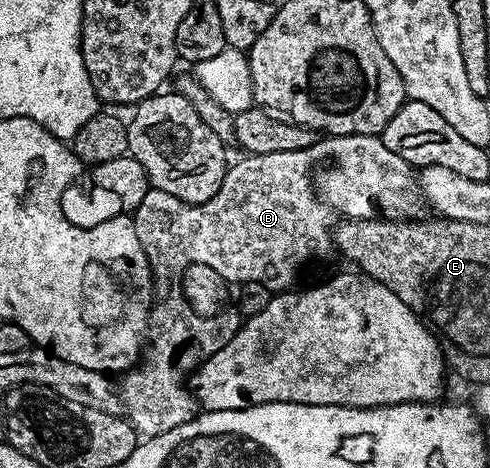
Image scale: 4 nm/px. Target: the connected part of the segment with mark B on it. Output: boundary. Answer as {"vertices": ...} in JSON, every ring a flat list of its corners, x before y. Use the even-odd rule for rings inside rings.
{"vertices":[[326,135,324,138,319,138,311,146,307,146,303,150,283,150,283,154,259,154,258,156,250,156,248,154,240,157,242,160,232,161,231,170,226,171,223,178,223,186,219,186,219,194,215,194,215,198,211,198,207,202,202,204,188,204,183,202,179,198,175,198,175,194,167,194,163,190,150,187,147,198,143,198,143,202,139,202,137,208,132,209,131,219,135,226,135,235,139,238,139,246,143,246,143,254,147,258,149,263,149,269,153,275,153,310,149,314,149,322,151,325,151,343,148,345,147,352,153,355,153,360,148,358,142,359,140,363,129,369,124,373,123,379,120,381,119,391,121,393,121,402,123,405,124,415,127,417,130,424,137,429,138,433,142,437,148,438,151,436,158,436,163,434,167,430,175,430,175,426,183,426,183,422,193,419,199,412,199,401,192,391,189,392,185,389,185,380,181,377,181,372,172,364,172,360,178,356,181,360,194,360,194,362,200,362,208,356,214,356,216,352,221,349,223,343,223,336,220,336,217,332,197,332,203,324,202,317,195,314,195,310,191,310,191,306,187,302,187,298,183,294,181,289,181,279,183,274,187,270,187,266,192,264,202,264,203,266,211,266,211,270,219,270,221,277,227,282,248,282,254,280,260,284,265,284,269,287,269,291,276,294,292,289,293,279,297,276,297,268,304,266,308,260,313,260,316,256,325,256,334,247,333,238,331,235,331,229,334,227,335,222,327,222,327,220,333,220,327,218,327,214,333,210,333,208,341,208,343,210,343,218,349,222,369,222,377,217,384,217,384,219,391,221,398,220,411,220,422,215,421,212,427,208,427,201,421,191,421,185,418,177,415,175,414,165,408,164,403,158,399,158,399,154,391,154,391,150,387,150,387,146,383,146,383,142,377,136,330,136],[329,154,341,154,341,168,339,170,333,170,333,172,327,172,323,174,321,178,321,192,319,192,319,200,313,198,317,196,309,182,305,180,305,172,311,164,311,160,317,160,317,158,323,158,323,156,329,156]]}

